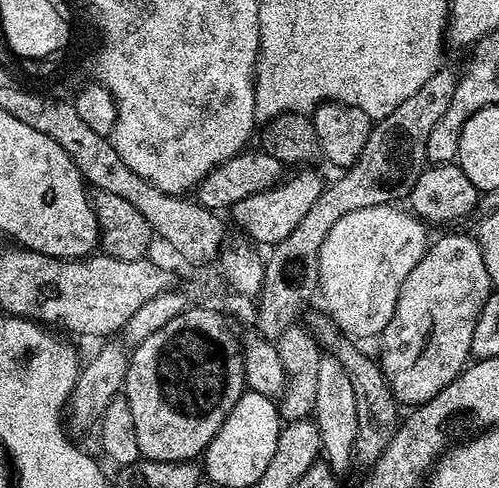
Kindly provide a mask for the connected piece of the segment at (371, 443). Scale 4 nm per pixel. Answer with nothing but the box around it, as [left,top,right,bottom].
[309,310,400,465]

